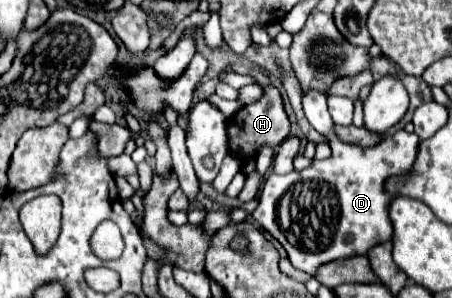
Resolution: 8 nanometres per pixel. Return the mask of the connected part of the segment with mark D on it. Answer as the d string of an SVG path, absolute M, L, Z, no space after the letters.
M304 91L302 107L310 125L328 137L332 155L324 161L312 161L302 171L268 175L252 217L280 241L296 269L314 275L328 261L366 255L372 247L392 239L392 223L388 219L390 197L384 193L384 181L390 175L404 175L412 167L420 137L396 131L376 147L356 147L342 143L334 135L326 95Z

